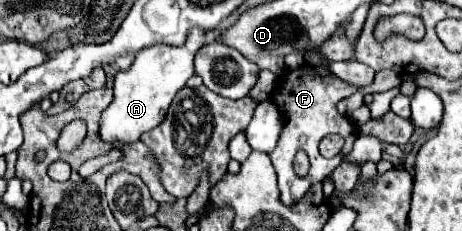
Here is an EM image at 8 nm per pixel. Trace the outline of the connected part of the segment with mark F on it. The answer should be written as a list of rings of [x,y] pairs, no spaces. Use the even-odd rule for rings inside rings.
[[[345,21],[345,25],[341,25],[341,29],[337,29],[337,33],[333,37],[329,37],[329,41],[325,41],[325,45],[321,45],[321,49],[315,51],[315,53],[321,55],[319,63],[305,63],[299,69],[293,69],[293,71],[285,69],[279,75],[279,83],[275,81],[271,101],[279,107],[281,115],[283,115],[283,129],[281,129],[277,147],[269,153],[269,157],[271,157],[271,163],[273,163],[275,171],[277,171],[281,201],[285,205],[293,205],[295,201],[299,201],[309,191],[309,187],[313,183],[323,181],[341,163],[343,155],[333,157],[333,159],[321,157],[317,145],[325,135],[331,135],[331,133],[341,135],[345,139],[345,145],[343,145],[341,153],[345,153],[345,155],[351,151],[353,141],[357,137],[357,127],[353,125],[353,121],[349,117],[343,117],[343,115],[337,113],[337,103],[341,99],[347,99],[349,95],[353,95],[357,91],[357,87],[337,79],[329,69],[331,61],[345,61],[345,59],[351,59],[355,55],[355,43],[345,33],[347,23],[349,21]],[[299,149],[303,149],[311,159],[311,169],[309,169],[307,177],[297,177],[293,173],[293,167],[291,167],[293,157],[295,157],[295,153]]]

